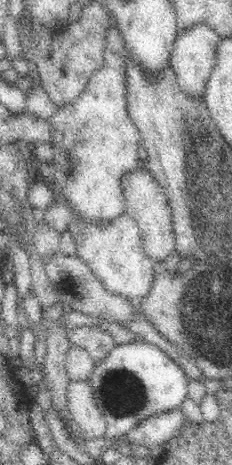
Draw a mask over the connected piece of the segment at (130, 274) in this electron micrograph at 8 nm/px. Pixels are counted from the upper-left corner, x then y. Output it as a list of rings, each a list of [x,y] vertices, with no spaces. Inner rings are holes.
[[[124,213],[120,215],[120,217],[116,217],[116,219],[110,221],[108,225],[88,225],[85,221],[82,221],[79,219],[79,217],[75,217],[73,215],[73,218],[77,219],[77,222],[75,222],[75,226],[73,227],[74,232],[77,233],[76,236],[72,236],[72,239],[74,239],[74,243],[76,246],[78,246],[78,257],[80,257],[83,262],[93,271],[93,274],[96,276],[96,279],[99,281],[99,284],[106,289],[106,291],[109,291],[112,295],[119,295],[122,299],[127,299],[127,302],[132,305],[136,305],[139,307],[139,305],[150,295],[150,291],[152,291],[152,283],[154,283],[154,279],[156,279],[156,273],[163,272],[163,264],[159,264],[157,261],[154,261],[153,259],[150,259],[146,252],[143,250],[143,243],[141,240],[140,230],[138,229],[138,226],[136,225],[136,222],[127,214]]]

